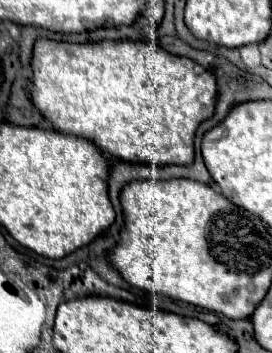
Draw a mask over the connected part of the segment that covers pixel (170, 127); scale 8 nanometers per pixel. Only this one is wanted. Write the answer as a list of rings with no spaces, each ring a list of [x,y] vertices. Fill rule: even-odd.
[[[39,38],[35,42],[35,50],[33,50],[33,88],[31,88],[31,100],[37,106],[37,110],[53,124],[57,126],[55,130],[63,132],[63,134],[73,134],[79,138],[89,138],[91,142],[95,142],[99,146],[99,150],[103,150],[109,156],[115,156],[119,160],[125,162],[135,162],[142,164],[191,164],[193,162],[193,138],[195,138],[195,130],[197,126],[211,118],[215,112],[215,102],[217,102],[217,84],[215,84],[215,76],[211,72],[207,72],[201,64],[197,64],[191,58],[185,56],[173,56],[165,50],[161,50],[159,46],[148,41],[113,41],[103,40],[97,44],[85,42],[85,44],[69,44],[69,42],[55,42],[55,40],[45,40]]]

